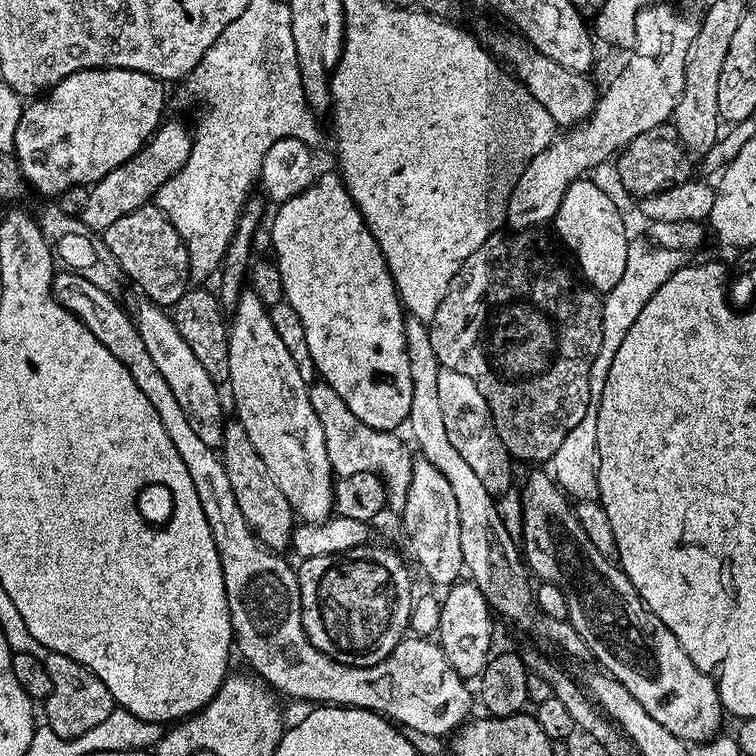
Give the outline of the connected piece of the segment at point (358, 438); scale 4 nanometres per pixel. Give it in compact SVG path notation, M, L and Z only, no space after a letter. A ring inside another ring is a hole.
M323 382L313 383L308 389L308 397L310 406L314 406L314 414L318 414L318 422L322 422L322 432L326 434L326 452L330 454L333 473L337 477L363 472L378 474L384 479L388 491L387 507L404 509L412 481L413 449L408 449L396 437L395 431L376 430L374 426L362 422L362 418L356 418L334 386Z

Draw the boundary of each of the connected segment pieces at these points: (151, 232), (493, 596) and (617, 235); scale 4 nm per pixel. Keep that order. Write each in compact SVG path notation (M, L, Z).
M149 202L134 210L134 214L125 214L118 218L114 226L102 233L106 245L127 276L141 288L143 295L158 307L168 310L186 294L190 287L190 258L183 238L174 230L170 218L155 203Z
M409 315L404 321L406 334L406 354L410 358L410 382L412 397L410 398L410 414L406 428L412 431L416 439L415 447L423 459L429 460L442 474L446 474L446 482L450 482L450 490L454 490L454 499L458 502L458 522L462 522L462 558L471 583L482 590L488 600L488 607L495 613L501 612L516 624L528 628L536 620L538 608L534 603L534 580L526 567L518 540L510 536L503 525L493 493L482 486L475 476L474 470L450 446L450 438L446 434L446 422L442 418L442 409L438 399L438 374L440 363L438 354L434 354L434 345L430 342L428 324Z
M578 179L566 190L562 206L558 206L554 227L561 242L576 255L576 260L580 263L579 275L588 287L607 294L614 290L614 286L618 286L618 281L626 270L630 235L628 236L628 228L624 225L624 216L620 213L619 206L594 181L588 179Z

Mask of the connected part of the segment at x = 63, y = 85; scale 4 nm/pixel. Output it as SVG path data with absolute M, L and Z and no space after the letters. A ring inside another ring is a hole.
M87 68L70 74L21 111L12 148L24 179L46 198L57 197L74 185L90 186L101 180L140 151L160 127L165 115L164 88L156 77L125 68Z

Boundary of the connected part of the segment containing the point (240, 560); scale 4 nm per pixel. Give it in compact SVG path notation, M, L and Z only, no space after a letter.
M60 270L53 275L52 292L56 300L74 313L94 334L94 338L98 338L98 342L102 342L102 346L106 346L106 350L110 350L110 354L114 354L114 358L118 358L118 362L122 362L130 370L134 382L138 382L138 390L142 390L142 394L150 398L150 406L154 406L162 426L166 426L166 434L170 434L174 450L178 450L182 462L186 462L186 470L190 470L190 478L194 481L194 490L198 490L198 502L202 502L206 522L210 522L210 534L214 534L214 546L222 562L222 578L226 586L234 644L239 655L241 652L248 659L247 667L252 669L269 688L282 694L285 692L296 700L316 700L312 702L320 706L347 706L365 708L371 712L377 711L381 716L405 729L422 730L424 734L447 737L455 733L469 719L468 711L472 708L474 692L464 685L467 684L465 677L459 676L454 666L450 666L439 643L428 638L405 638L382 662L374 666L357 668L338 662L315 648L302 626L300 587L296 568L288 565L280 557L283 555L279 551L267 548L252 532L242 510L238 510L238 498L234 498L234 489L230 486L230 474L226 474L221 453L206 446L206 442L202 442L202 438L198 438L198 433L191 428L182 406L178 406L178 401L174 398L174 390L170 390L166 378L162 378L158 366L154 366L154 358L150 358L150 350L146 350L146 342L142 342L142 334L138 332L131 313L125 311L115 297L69 270Z

